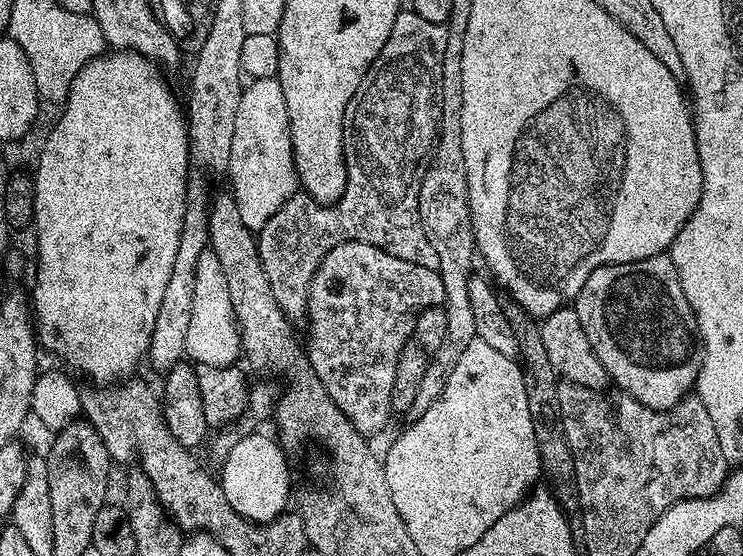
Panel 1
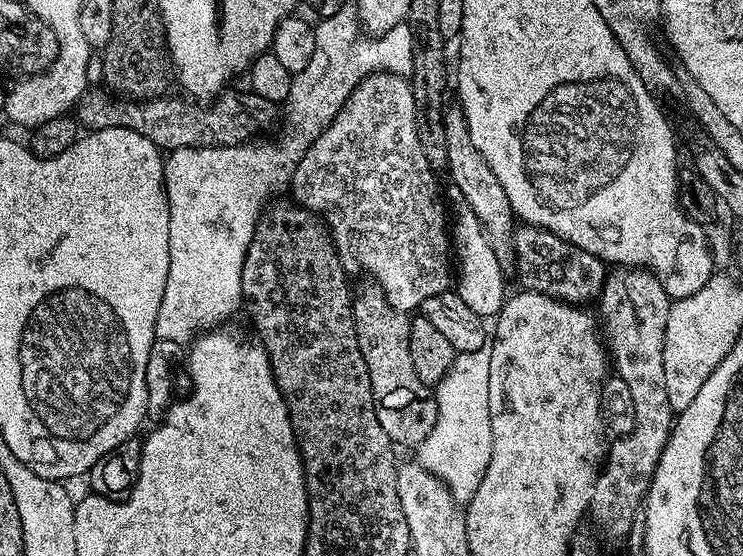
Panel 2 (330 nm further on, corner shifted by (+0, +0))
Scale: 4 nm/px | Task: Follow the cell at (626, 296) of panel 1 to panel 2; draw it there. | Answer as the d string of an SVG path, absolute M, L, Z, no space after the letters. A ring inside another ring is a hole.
M521 223L512 233L512 245L516 251L514 273L529 292L541 292L568 304L587 305L603 293L606 265L594 254L558 238L558 234Z

